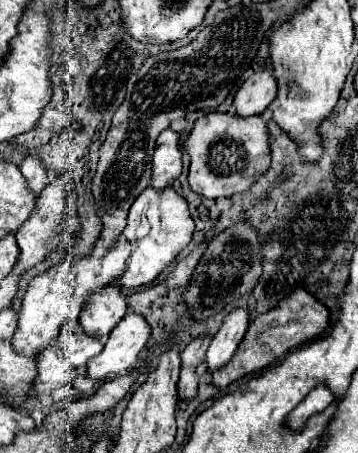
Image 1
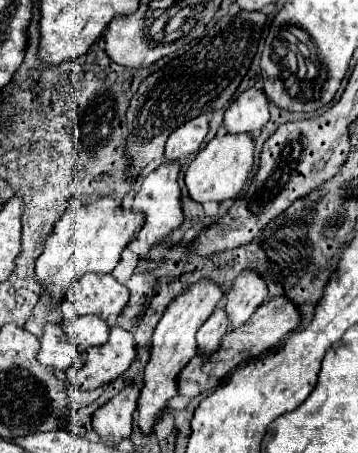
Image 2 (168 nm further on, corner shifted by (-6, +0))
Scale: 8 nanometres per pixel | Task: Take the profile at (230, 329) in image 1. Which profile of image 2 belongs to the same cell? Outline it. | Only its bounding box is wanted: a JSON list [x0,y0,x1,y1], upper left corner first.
[226,270,268,328]

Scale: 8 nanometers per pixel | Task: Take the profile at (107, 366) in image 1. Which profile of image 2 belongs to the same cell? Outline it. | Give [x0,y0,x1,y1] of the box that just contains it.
[68,328,136,390]

